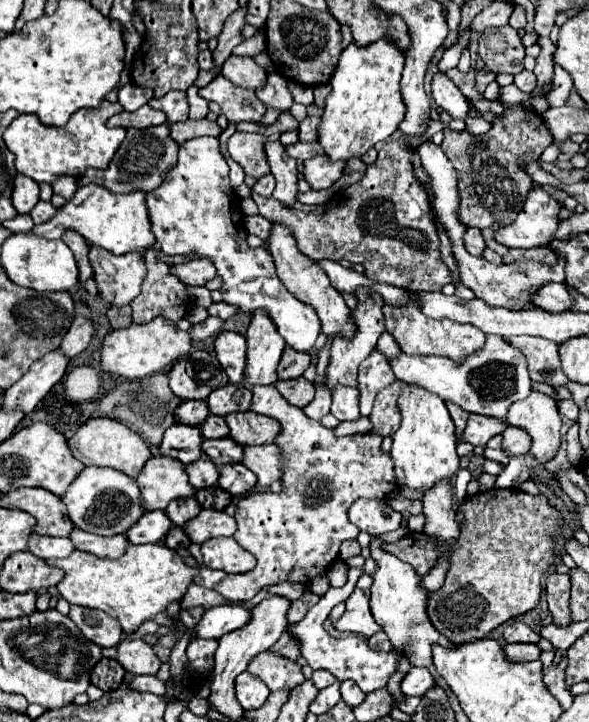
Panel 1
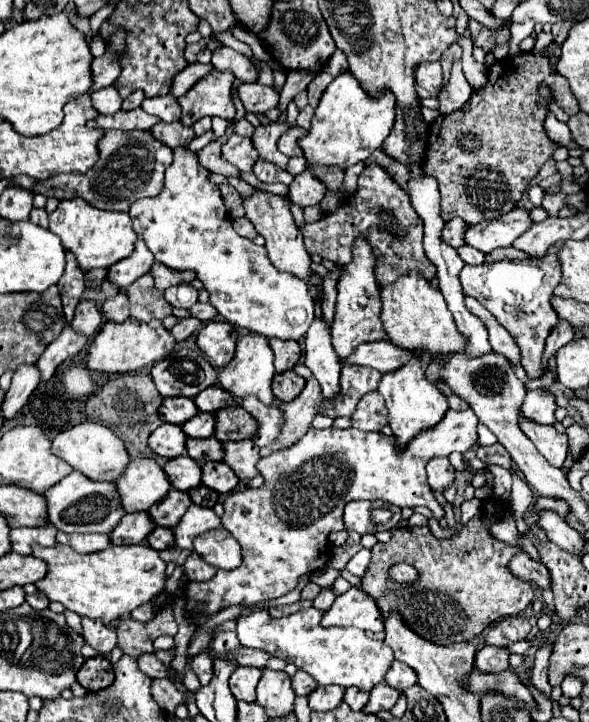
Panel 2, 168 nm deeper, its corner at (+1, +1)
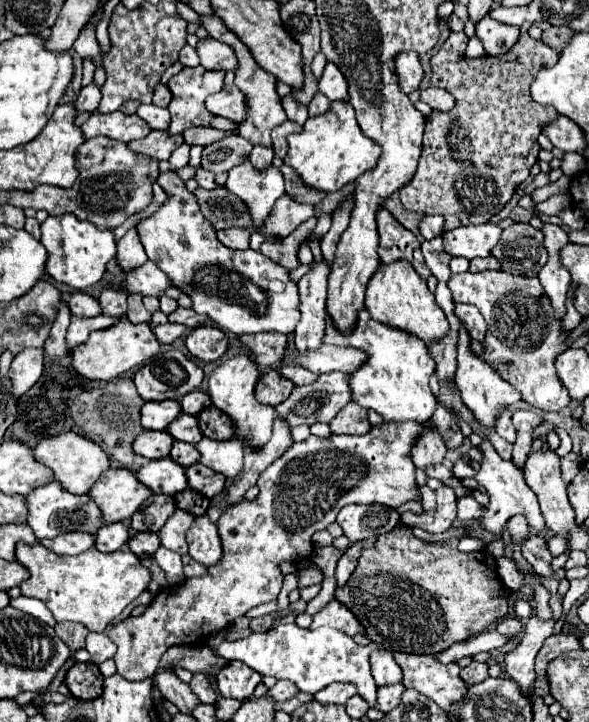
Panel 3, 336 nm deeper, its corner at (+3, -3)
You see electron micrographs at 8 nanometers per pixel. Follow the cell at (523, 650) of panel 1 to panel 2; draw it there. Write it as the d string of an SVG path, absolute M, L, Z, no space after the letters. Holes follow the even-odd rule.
M484 646L476 652L474 666L478 670L484 670L484 674L498 674L500 670L508 670L508 652L506 648L496 648L496 646Z

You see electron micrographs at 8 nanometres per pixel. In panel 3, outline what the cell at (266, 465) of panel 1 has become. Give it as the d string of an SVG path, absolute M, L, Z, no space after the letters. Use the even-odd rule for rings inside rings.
M202 438L196 448L202 454L200 462L208 468L224 474L226 478L236 478L240 474L244 462L244 444L238 438L226 442Z

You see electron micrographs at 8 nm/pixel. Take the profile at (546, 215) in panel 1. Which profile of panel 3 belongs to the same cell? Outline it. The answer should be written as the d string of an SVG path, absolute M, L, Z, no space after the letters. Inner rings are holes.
M498 224L480 226L460 226L442 236L444 250L450 256L464 256L468 260L476 256L488 256L492 248L500 242L502 228Z

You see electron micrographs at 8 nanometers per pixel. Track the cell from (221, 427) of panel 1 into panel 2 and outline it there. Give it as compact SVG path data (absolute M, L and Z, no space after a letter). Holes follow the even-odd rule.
M198 412L188 422L182 424L182 430L190 438L208 438L208 436L214 436L214 416L206 414L206 412Z

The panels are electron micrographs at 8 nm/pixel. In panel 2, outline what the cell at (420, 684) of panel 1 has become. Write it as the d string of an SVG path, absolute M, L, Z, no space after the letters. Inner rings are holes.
M394 660L392 666L390 666L390 670L388 670L388 674L384 676L384 680L390 686L394 686L396 690L406 690L406 688L410 688L410 686L416 684L416 674L414 674L414 670L410 666Z

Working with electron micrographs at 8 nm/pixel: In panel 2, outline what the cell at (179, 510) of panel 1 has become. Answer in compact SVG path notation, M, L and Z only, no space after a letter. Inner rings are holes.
M172 488L166 498L162 498L158 504L152 504L148 510L148 516L152 518L152 522L156 526L164 526L164 528L174 528L178 524L178 520L182 518L182 514L188 510L190 506L190 498L186 492Z

